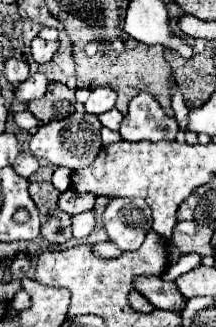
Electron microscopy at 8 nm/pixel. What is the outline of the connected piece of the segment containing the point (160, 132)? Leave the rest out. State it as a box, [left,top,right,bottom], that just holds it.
[119,93,177,141]

